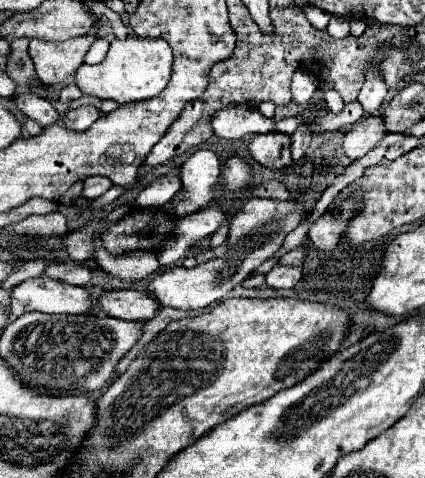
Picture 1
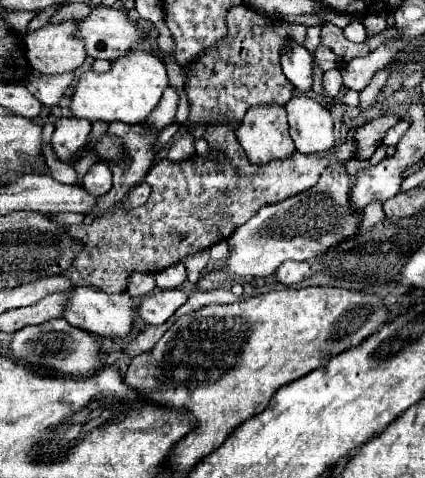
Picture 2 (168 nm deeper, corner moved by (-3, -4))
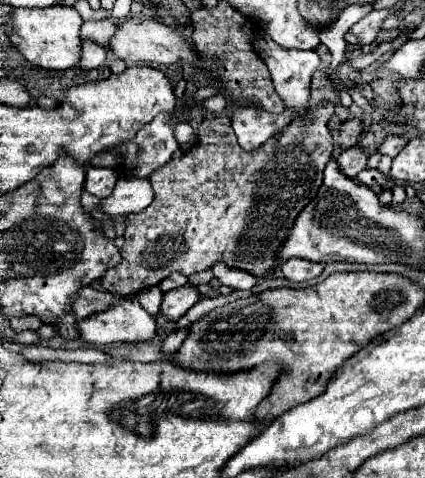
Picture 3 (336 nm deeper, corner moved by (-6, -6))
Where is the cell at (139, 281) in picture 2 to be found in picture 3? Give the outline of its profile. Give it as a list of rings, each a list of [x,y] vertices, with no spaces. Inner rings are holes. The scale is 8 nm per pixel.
[[[151,286],[151,288],[147,288],[147,290],[141,290],[139,294],[137,294],[137,300],[139,300],[139,304],[151,314],[151,316],[155,316],[157,312],[159,312],[159,306],[161,306],[161,298],[163,298],[163,292],[159,290],[159,286]]]

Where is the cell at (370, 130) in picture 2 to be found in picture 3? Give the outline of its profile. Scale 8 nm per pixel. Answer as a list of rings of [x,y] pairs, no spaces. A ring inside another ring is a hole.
[[[353,146],[351,150],[343,150],[341,156],[337,158],[341,172],[347,174],[349,178],[355,178],[367,166],[367,160],[369,160],[369,152],[363,150],[361,146]]]

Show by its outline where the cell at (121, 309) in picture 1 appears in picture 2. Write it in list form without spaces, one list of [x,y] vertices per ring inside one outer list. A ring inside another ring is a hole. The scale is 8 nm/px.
[[[160,290],[160,292],[148,294],[142,300],[138,314],[144,322],[158,326],[158,324],[164,324],[186,300],[188,296],[184,290]]]

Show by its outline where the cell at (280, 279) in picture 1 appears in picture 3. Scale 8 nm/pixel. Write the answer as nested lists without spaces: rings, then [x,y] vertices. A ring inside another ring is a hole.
[[[291,258],[281,266],[281,270],[283,270],[283,274],[285,274],[285,278],[289,282],[307,282],[307,280],[313,280],[313,278],[317,278],[321,274],[323,264]]]

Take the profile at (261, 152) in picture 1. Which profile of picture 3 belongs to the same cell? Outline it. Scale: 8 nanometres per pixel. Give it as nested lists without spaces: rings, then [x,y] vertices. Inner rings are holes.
[[[239,106],[231,120],[233,120],[233,130],[237,134],[239,146],[245,152],[255,152],[269,138],[281,134],[289,126],[291,114],[287,112],[271,114],[257,106]]]

